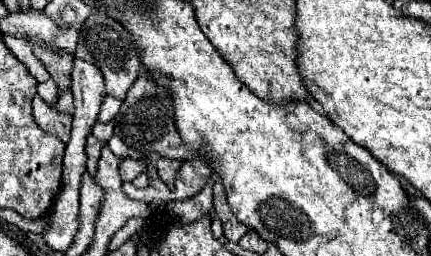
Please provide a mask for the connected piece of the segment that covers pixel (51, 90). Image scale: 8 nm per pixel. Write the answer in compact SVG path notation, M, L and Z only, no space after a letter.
M48 79L48 81L44 81L44 83L38 83L38 95L46 101L46 103L56 103L56 99L58 99L58 87L56 87L56 83L54 83L54 79Z

